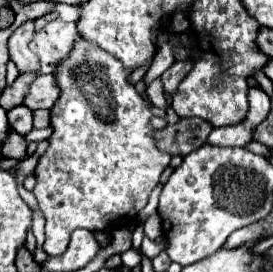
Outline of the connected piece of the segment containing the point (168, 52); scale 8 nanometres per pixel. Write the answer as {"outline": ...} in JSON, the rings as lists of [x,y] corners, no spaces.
{"outline":[[[166,40],[166,42],[156,50],[156,54],[154,54],[154,62],[152,62],[150,70],[148,70],[146,76],[144,76],[146,84],[152,82],[152,80],[156,80],[156,78],[160,78],[162,72],[168,70],[172,64],[174,64],[174,54],[172,54],[172,46],[170,46],[170,42]]]}

